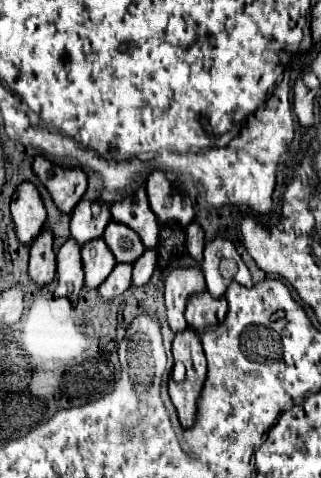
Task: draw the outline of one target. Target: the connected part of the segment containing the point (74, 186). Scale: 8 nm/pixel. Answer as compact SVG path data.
M40 155L34 159L34 171L50 191L56 207L64 213L76 207L88 185L88 177L80 167L60 167Z

